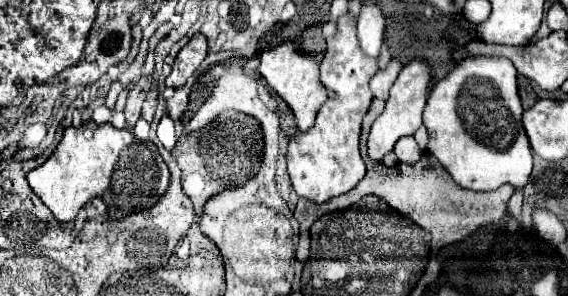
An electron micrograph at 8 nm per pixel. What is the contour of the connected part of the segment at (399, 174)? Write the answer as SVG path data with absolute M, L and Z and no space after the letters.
M373 99L365 119L363 119L363 131L361 131L361 149L363 149L363 159L367 163L367 175L357 183L357 187L353 187L349 193L335 197L333 201L325 201L325 203L311 203L307 199L299 199L293 215L299 221L301 227L301 235L299 235L299 245L297 245L297 259L301 263L307 261L309 257L309 229L311 225L323 215L323 213L333 213L337 209L341 209L341 203L351 203L353 197L365 197L365 195L375 195L383 201L389 203L389 207L397 209L403 217L409 217L413 223L417 223L419 227L427 229L433 239L431 239L431 253L435 255L441 247L449 245L455 241L453 233L455 229L461 227L481 227L487 225L499 217L503 217L507 213L505 205L509 201L509 197L515 193L515 189L511 185L501 185L501 189L495 191L465 191L465 189L457 189L453 187L453 181L449 177L449 173L439 165L439 161L431 155L431 153L423 153L421 159L415 165L393 165L387 167L381 161L373 161L371 157L367 157L365 145L367 145L367 137L369 137L369 129L375 121L375 117L379 117L385 109L385 101L383 99Z

